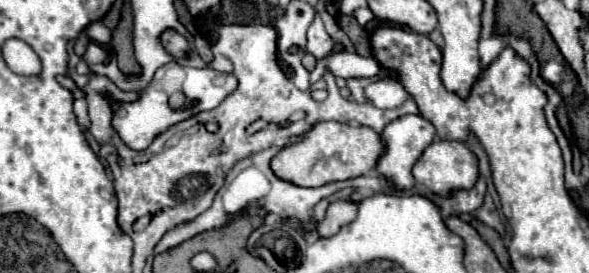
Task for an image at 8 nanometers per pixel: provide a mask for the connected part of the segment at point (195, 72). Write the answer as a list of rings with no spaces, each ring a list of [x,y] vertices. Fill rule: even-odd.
[[[168,62],[154,72],[154,78],[140,92],[138,100],[112,104],[112,128],[128,148],[144,150],[160,132],[166,132],[170,126],[188,120],[188,116],[216,108],[228,94],[236,90],[236,86],[238,80],[232,74],[218,72],[210,66],[190,68],[178,62]]]

